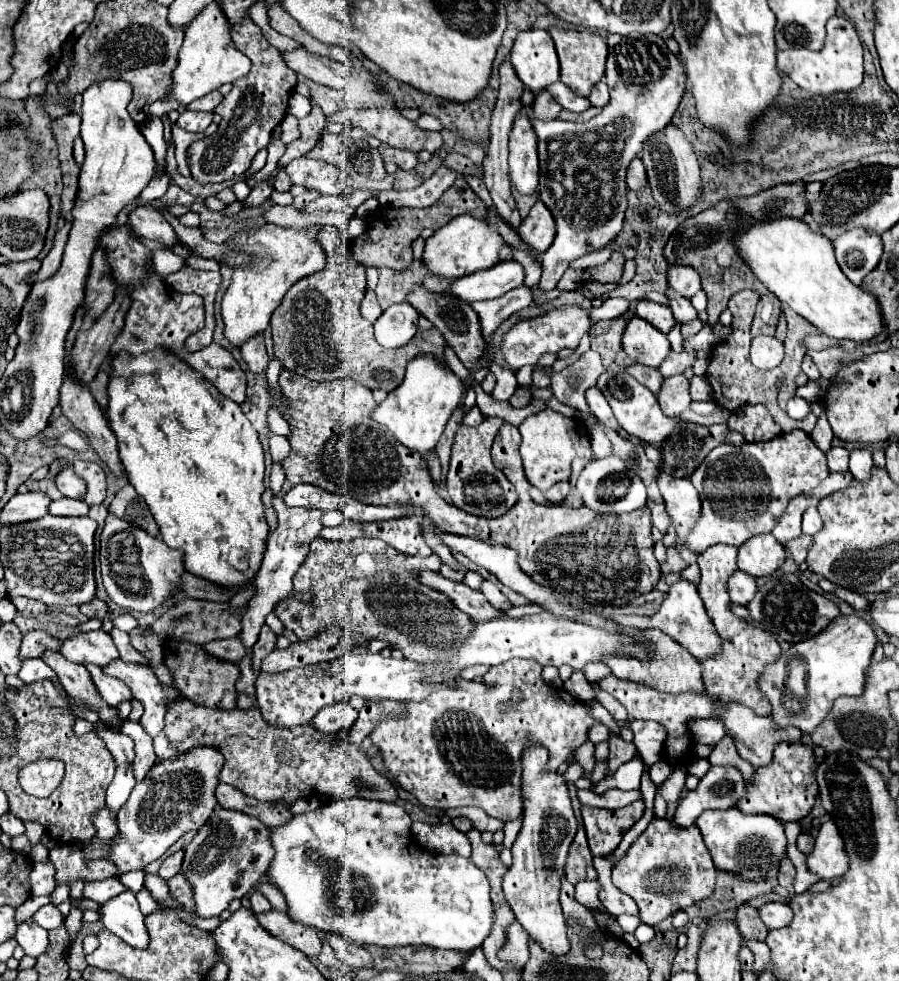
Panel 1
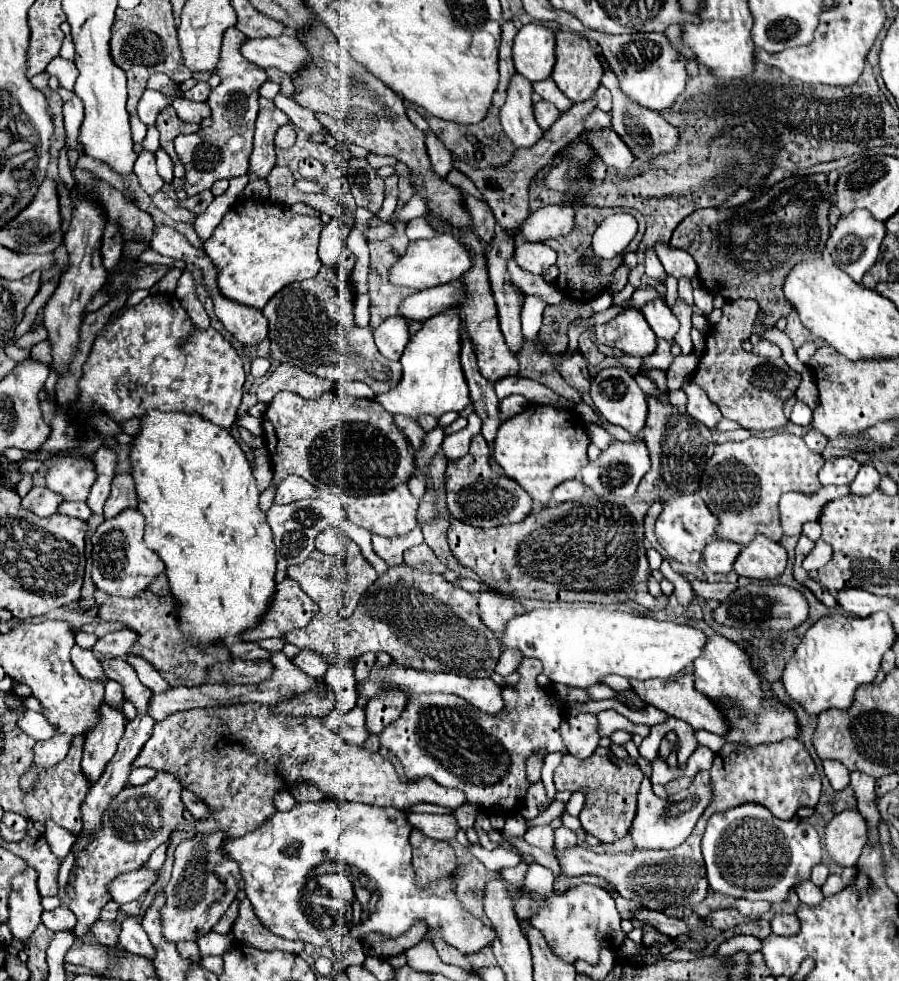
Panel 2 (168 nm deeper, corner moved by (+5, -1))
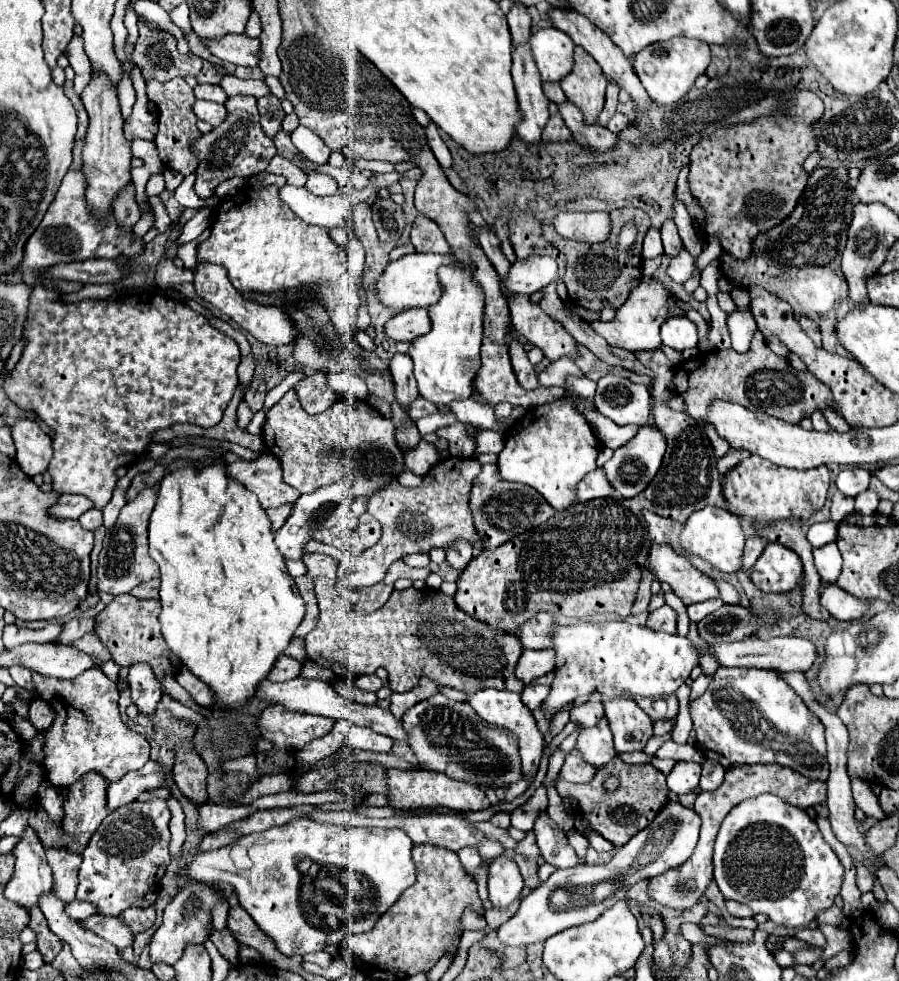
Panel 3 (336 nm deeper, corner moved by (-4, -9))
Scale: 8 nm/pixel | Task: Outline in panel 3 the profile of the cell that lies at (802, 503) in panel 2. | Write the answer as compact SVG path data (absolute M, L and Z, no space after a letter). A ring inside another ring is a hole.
M835 492L831 498L831 520L841 522L847 516L851 516L851 512L855 512L853 510L853 498L849 498L841 492Z

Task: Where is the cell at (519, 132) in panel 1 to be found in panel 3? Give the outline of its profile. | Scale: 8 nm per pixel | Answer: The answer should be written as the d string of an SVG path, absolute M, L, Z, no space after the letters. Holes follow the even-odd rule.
M529 42L515 46L511 76L517 90L519 110L523 114L523 120L517 124L517 134L527 144L539 144L541 132L549 120L549 100L541 90L541 76L531 56Z

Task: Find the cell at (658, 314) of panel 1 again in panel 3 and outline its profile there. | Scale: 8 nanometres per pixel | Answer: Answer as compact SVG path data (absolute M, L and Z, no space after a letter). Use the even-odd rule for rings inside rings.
M669 318L661 326L661 340L675 350L687 350L697 346L697 326L689 318Z

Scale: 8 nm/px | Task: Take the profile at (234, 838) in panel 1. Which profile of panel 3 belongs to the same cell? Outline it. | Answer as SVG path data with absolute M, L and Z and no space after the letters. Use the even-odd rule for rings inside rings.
M189 884L185 890L181 890L171 904L165 908L165 916L163 916L163 924L159 926L159 930L155 932L151 944L149 944L149 958L151 964L175 964L181 954L183 954L183 942L199 942L203 944L205 936L207 936L207 926L211 922L211 908L215 906L215 902L219 900L219 894L211 892L211 888L207 888L205 884Z

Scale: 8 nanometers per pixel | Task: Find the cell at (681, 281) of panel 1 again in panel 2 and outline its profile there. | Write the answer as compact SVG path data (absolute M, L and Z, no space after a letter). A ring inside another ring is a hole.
M656 246L656 254L658 254L666 274L674 276L676 280L680 280L680 278L692 280L696 276L696 262L684 250L674 250L670 246Z

